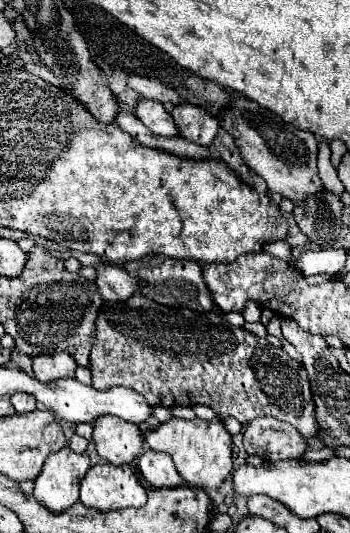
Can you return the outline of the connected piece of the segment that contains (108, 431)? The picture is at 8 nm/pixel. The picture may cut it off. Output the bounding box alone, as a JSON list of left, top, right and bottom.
[94,415,144,465]

